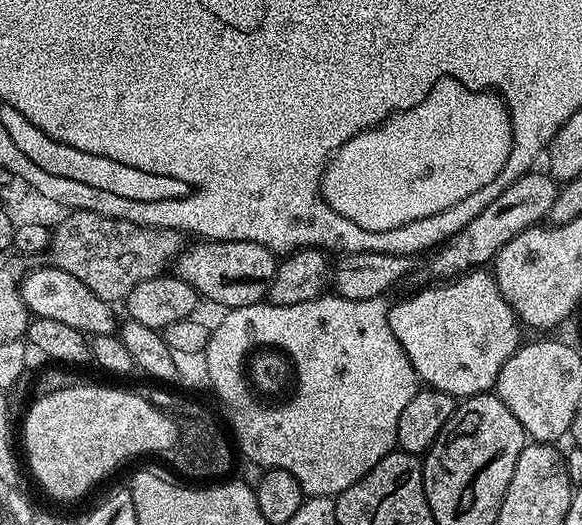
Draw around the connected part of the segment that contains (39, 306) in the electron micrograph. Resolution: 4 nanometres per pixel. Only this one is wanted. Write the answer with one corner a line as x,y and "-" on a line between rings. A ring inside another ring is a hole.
46,268
35,269
32,273
24,272
19,282
19,294
32,318
54,319
56,323
65,323
65,327
73,327
79,333
91,337
116,332
117,320
111,310
114,308
108,302
93,295
93,291
89,291
81,279
73,279
69,271

